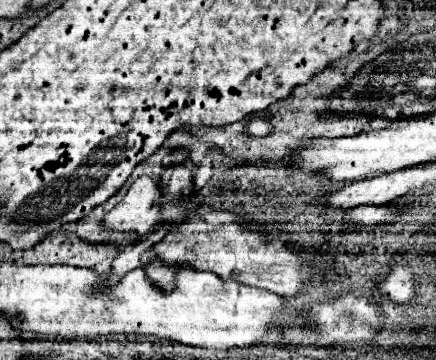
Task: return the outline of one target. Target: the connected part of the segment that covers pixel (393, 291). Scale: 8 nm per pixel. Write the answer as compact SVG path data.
M396 266L380 282L380 292L398 304L410 304L414 300L414 288L414 274L408 266Z

